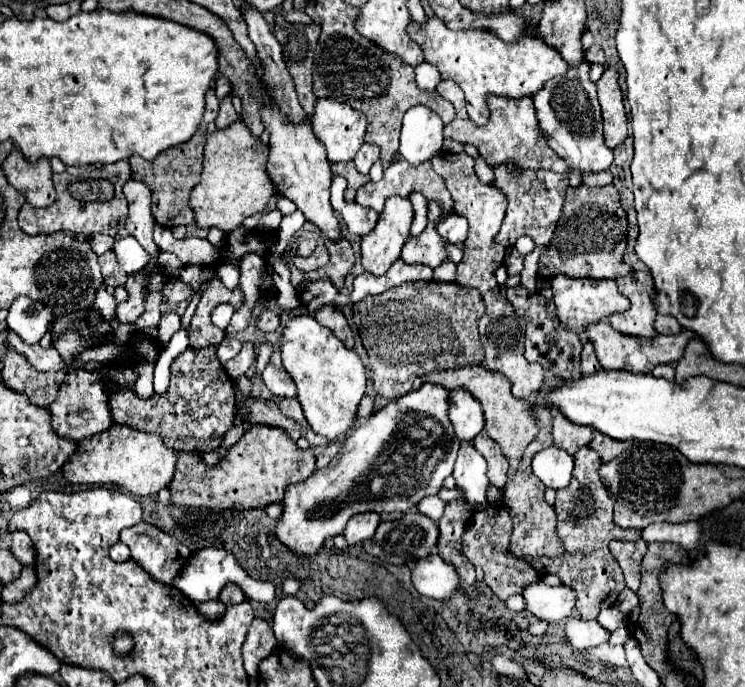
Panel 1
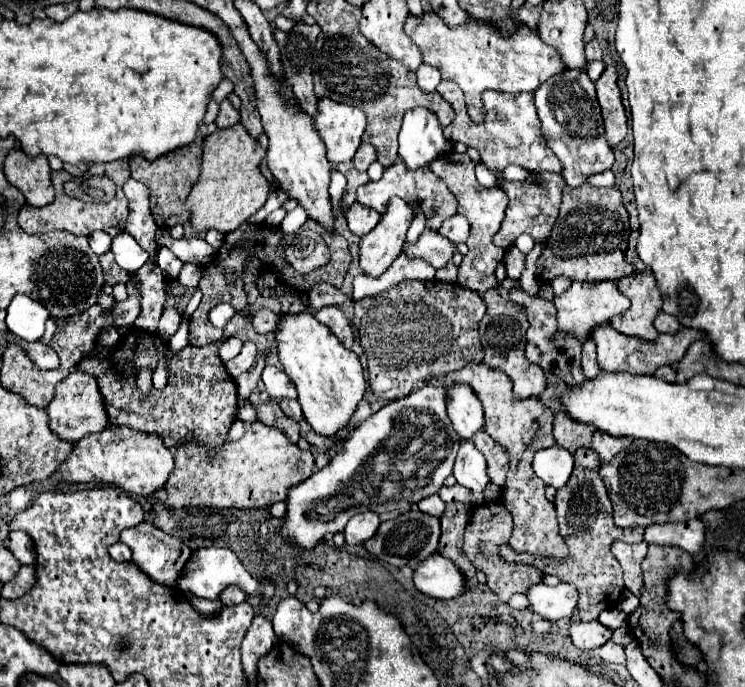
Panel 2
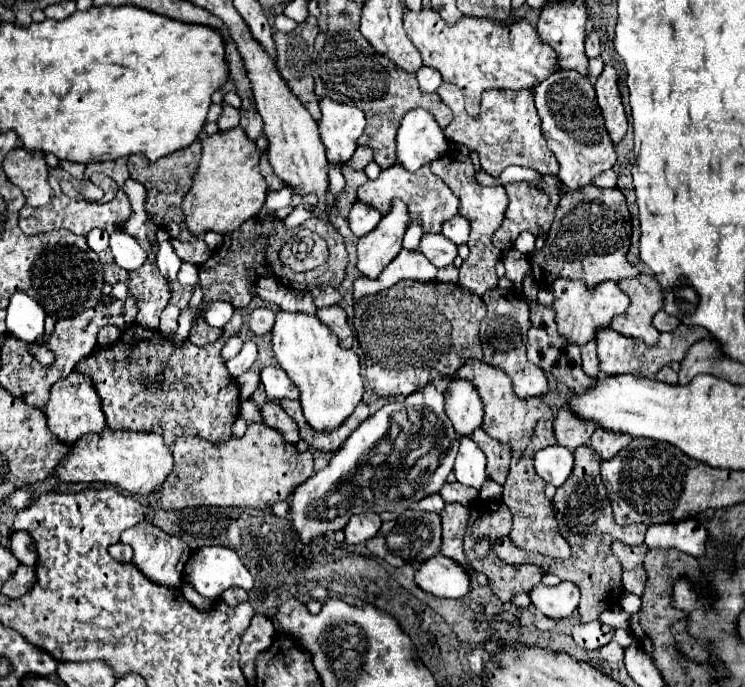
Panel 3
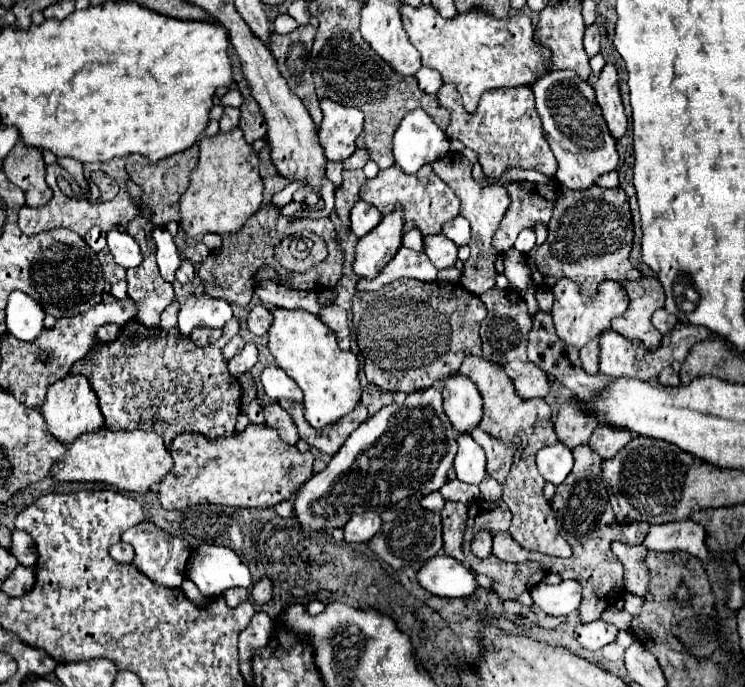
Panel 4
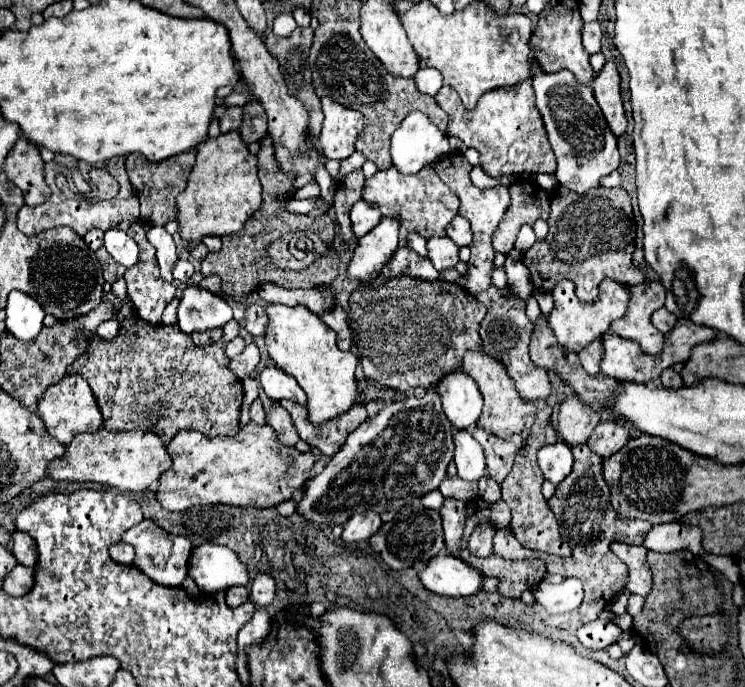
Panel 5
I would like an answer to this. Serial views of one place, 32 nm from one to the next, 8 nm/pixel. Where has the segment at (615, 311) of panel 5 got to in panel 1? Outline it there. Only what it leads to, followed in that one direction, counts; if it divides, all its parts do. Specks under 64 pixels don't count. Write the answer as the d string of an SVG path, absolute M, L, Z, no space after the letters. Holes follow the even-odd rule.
M558 274L552 278L552 292L554 292L554 304L558 308L560 320L564 322L566 328L572 328L572 332L578 332L578 334L584 332L584 324L600 322L610 314L624 312L628 308L628 298L618 292L616 280L568 278L564 274Z

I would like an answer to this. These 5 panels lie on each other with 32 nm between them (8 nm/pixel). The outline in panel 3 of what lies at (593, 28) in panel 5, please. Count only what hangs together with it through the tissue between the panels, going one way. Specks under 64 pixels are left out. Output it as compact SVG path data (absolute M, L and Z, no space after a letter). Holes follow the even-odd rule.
M596 30L586 38L586 56L588 56L588 58L600 56L600 40L598 40Z

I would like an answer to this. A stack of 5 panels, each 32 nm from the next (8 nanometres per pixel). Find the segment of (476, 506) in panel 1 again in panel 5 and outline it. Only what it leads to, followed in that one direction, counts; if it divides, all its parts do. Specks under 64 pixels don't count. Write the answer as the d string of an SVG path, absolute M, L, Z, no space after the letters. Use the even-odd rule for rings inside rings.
M456 432L454 442L456 442L454 464L458 470L458 478L468 482L478 482L484 476L486 468L482 446L472 438L470 432Z

